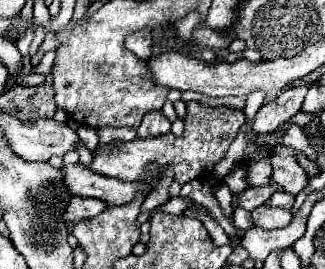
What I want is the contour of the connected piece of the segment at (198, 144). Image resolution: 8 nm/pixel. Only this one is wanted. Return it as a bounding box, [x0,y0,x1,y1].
[87,103,245,183]

